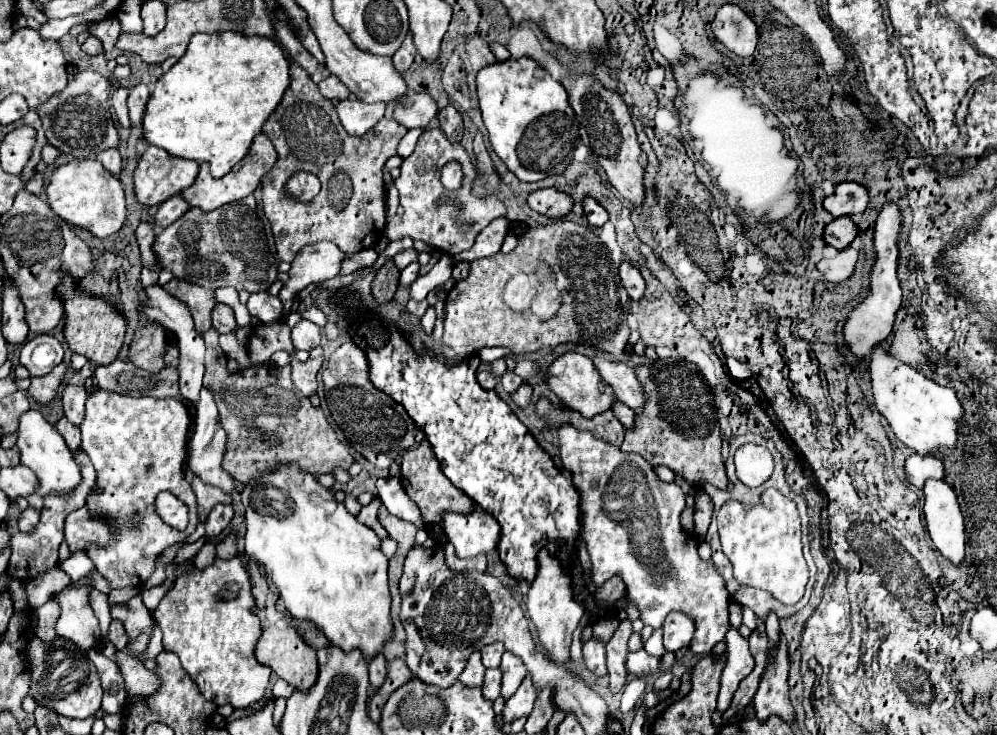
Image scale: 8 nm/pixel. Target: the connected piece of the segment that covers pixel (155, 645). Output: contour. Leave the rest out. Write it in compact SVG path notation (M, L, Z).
M155 623L155 627L153 627L153 635L151 635L151 643L149 643L147 651L145 651L139 659L141 659L141 661L143 661L143 659L153 659L153 657L157 657L161 651L165 651L161 639L163 639L163 633L159 631L159 627L157 627L157 623Z

